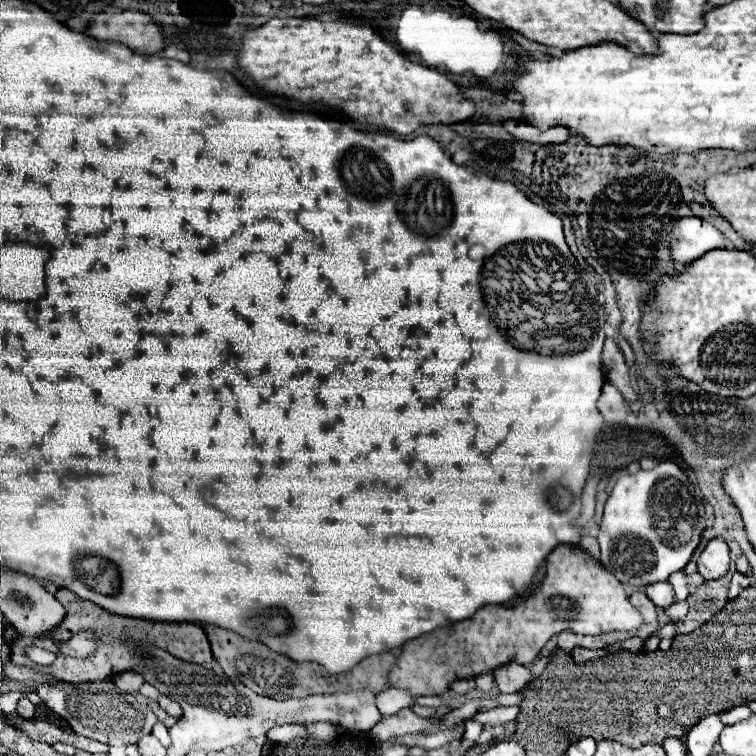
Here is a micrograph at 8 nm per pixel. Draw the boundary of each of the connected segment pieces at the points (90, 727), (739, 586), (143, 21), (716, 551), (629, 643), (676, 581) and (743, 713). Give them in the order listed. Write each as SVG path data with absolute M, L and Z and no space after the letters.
M40 686L38 688L40 698L46 702L50 710L60 714L68 720L72 730L80 736L104 742L108 746L122 746L122 744L134 744L142 736L152 734L154 724L158 722L158 716L152 712L150 706L128 702L124 694L118 692L80 692L80 690L62 690L54 686Z
M736 572L736 574L732 576L732 584L730 584L730 588L728 588L728 600L734 600L748 584L750 584L750 578L746 578L746 576L742 576L740 572Z
M100 12L88 22L88 36L96 40L112 40L138 50L140 54L156 54L164 48L164 38L152 18L144 12Z
M720 538L710 540L698 558L698 572L704 576L704 580L718 580L726 576L728 566L730 566L728 544Z
M630 638L630 640L624 640L620 644L614 646L614 650L626 650L626 652L640 652L644 646L644 642L640 638Z
M676 572L676 576L670 576L668 582L674 586L674 592L676 592L676 602L680 600L686 600L690 594L692 594L692 586L686 578L684 572Z
M736 706L724 714L720 714L720 718L724 718L724 724L736 724L740 720L746 720L750 718L754 712L748 708L748 706Z

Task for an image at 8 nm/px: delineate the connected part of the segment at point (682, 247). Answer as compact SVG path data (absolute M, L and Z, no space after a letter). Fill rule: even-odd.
M684 218L672 230L672 256L682 264L692 264L718 248L726 248L724 236L706 220Z

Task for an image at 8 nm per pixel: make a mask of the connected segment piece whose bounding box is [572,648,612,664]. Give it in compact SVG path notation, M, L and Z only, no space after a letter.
M576 648L576 650L572 652L572 658L574 658L576 664L584 664L584 662L588 662L588 660L596 660L596 658L604 656L604 654L610 652L610 650L612 650L612 648L606 648L606 650L584 650L584 648Z

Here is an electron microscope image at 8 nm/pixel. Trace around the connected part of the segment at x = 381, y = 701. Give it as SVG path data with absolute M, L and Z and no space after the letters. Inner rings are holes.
M388 688L380 694L376 694L376 706L382 716L394 716L402 708L412 706L414 700L416 700L416 696L410 694L408 690L402 690L402 688Z

